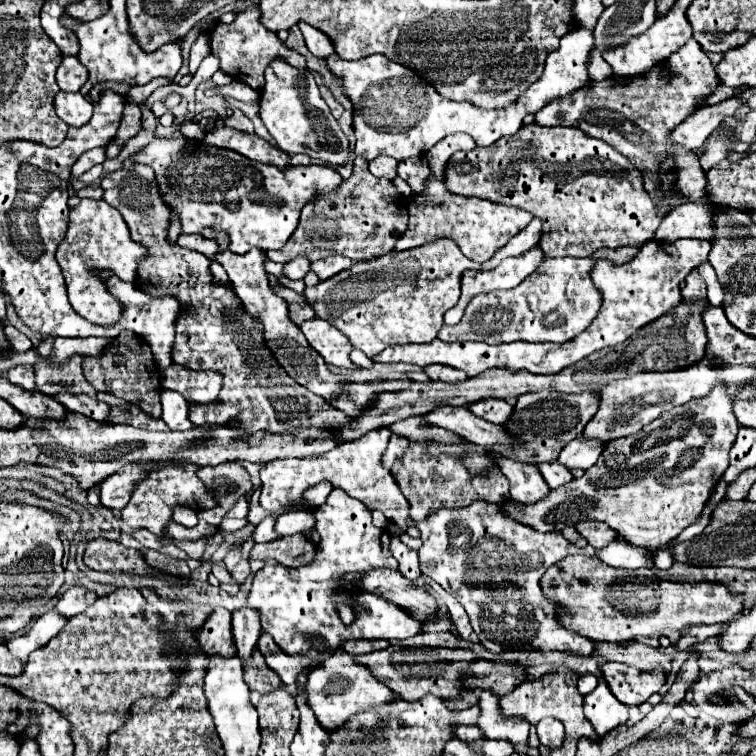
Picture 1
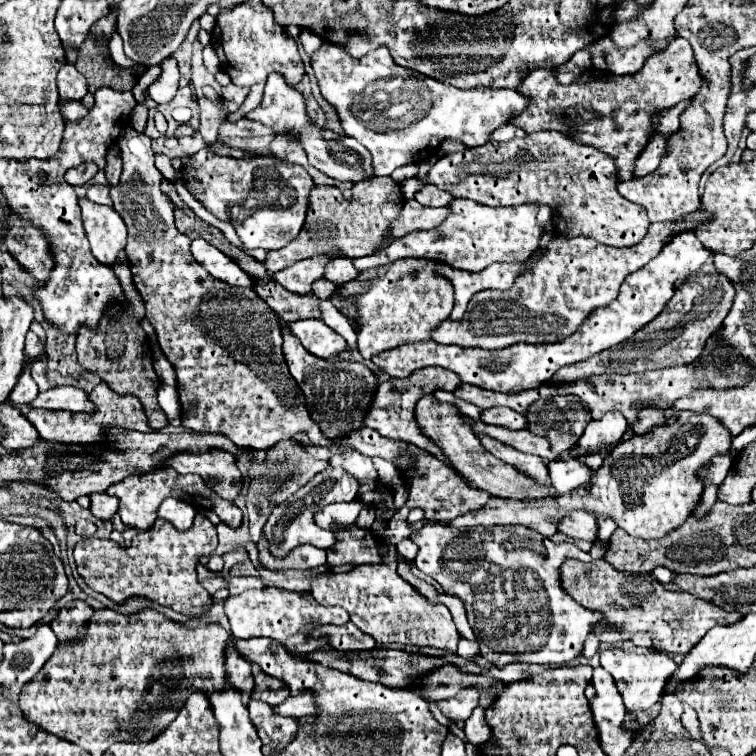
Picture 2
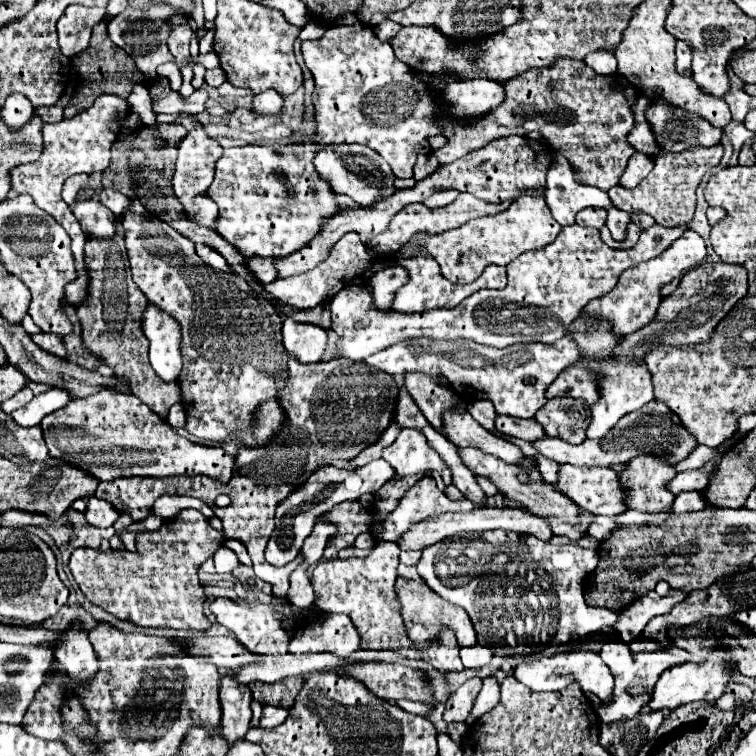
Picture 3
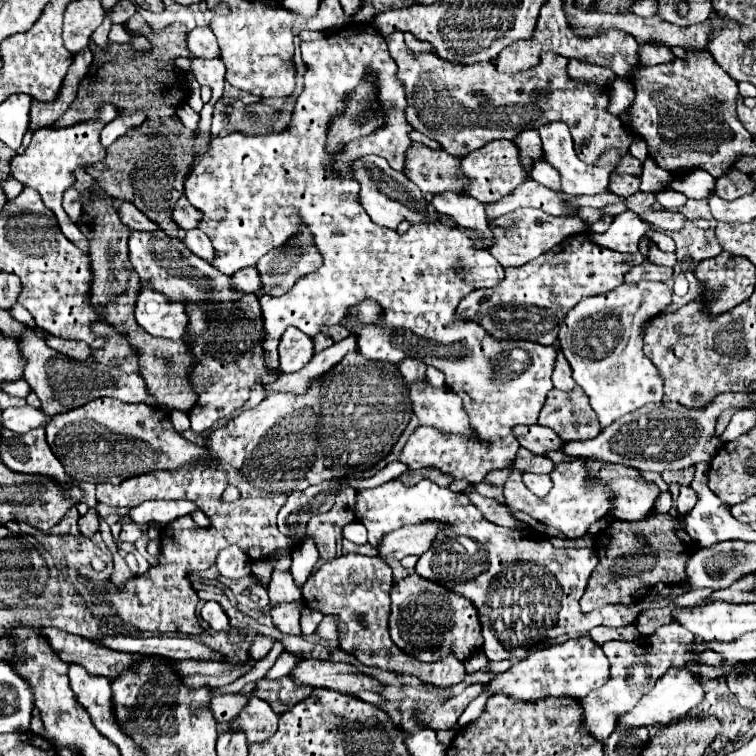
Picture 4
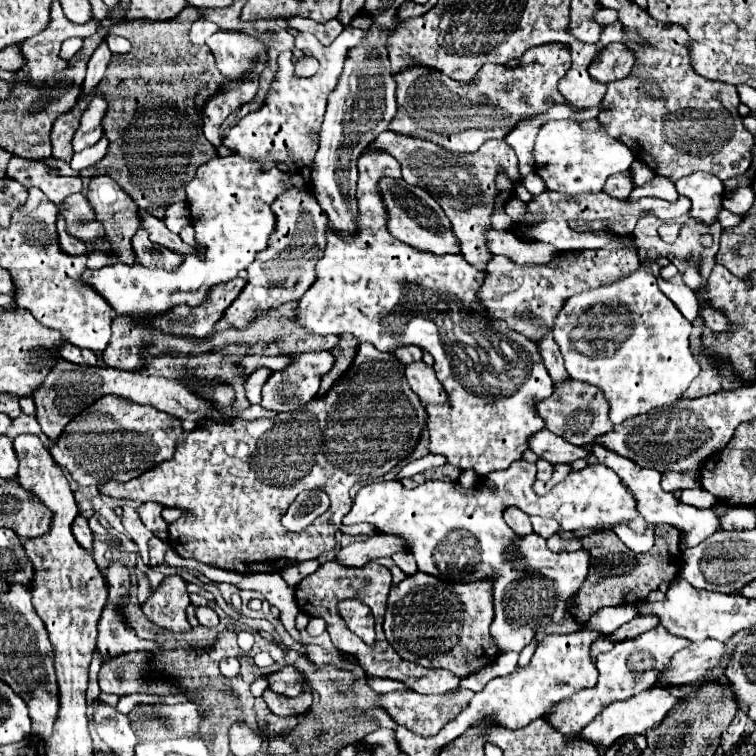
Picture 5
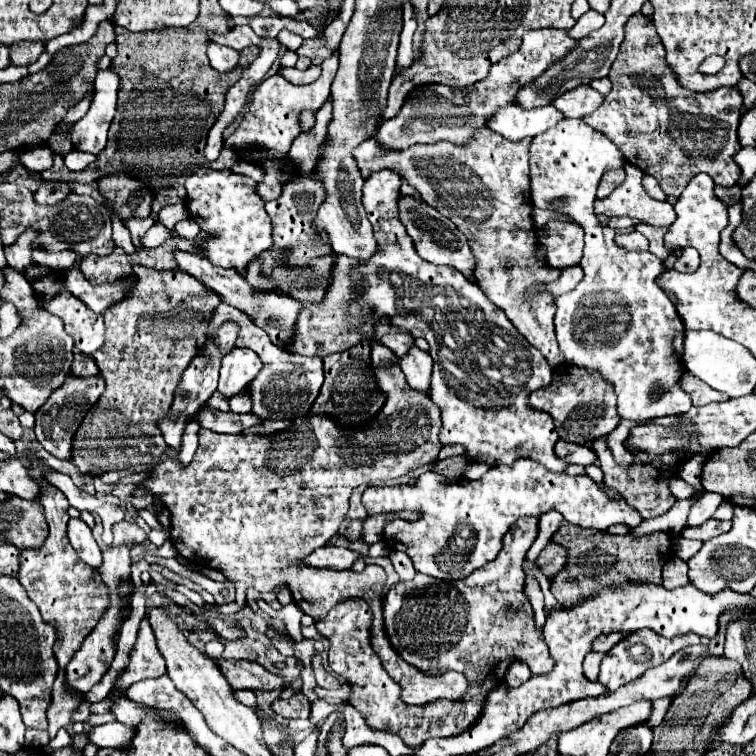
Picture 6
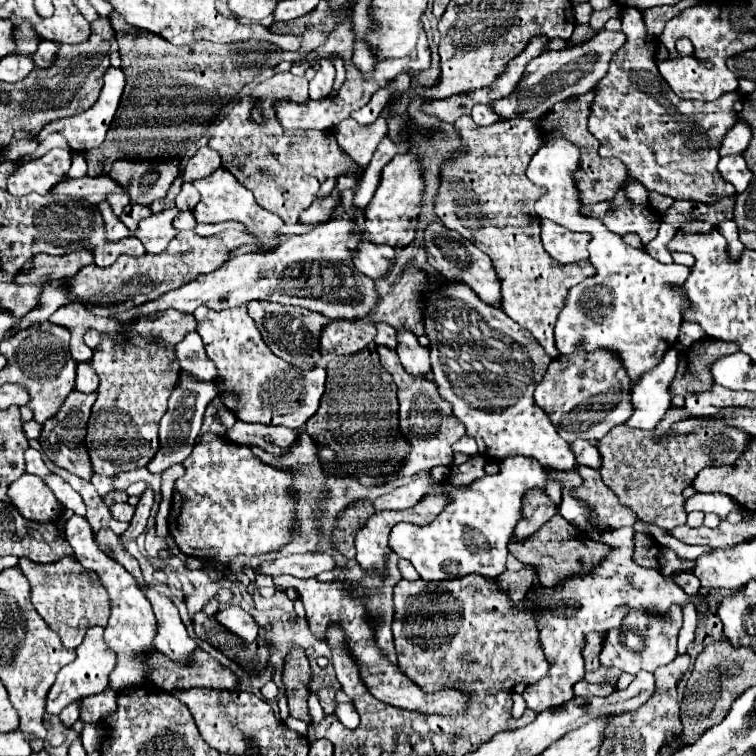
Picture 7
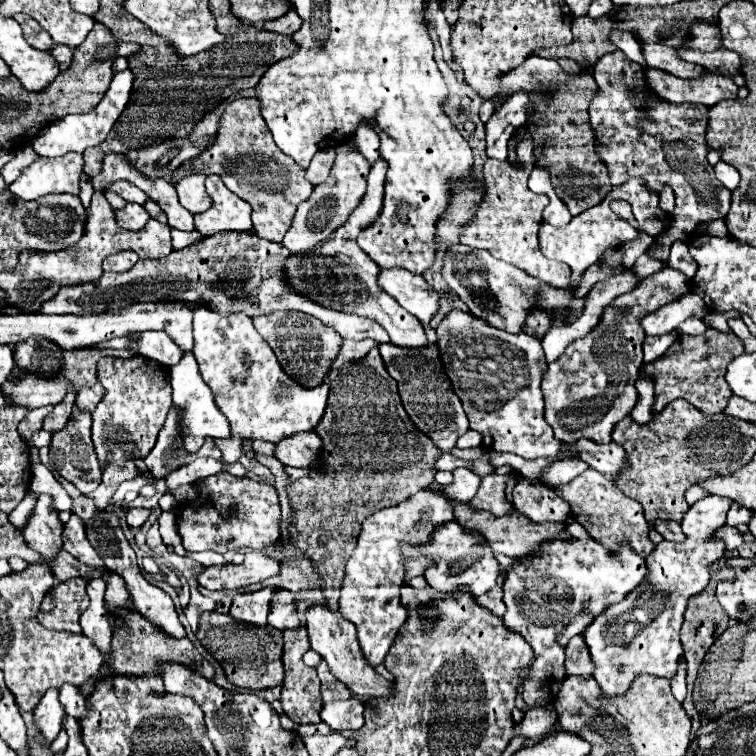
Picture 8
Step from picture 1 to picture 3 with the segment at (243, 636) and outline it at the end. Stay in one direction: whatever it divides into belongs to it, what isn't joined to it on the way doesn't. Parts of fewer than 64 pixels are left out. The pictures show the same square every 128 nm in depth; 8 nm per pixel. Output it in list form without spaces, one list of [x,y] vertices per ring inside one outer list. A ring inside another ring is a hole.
[[[224,676],[220,684],[220,706],[222,706],[222,738],[230,744],[234,740],[244,738],[244,734],[250,728],[250,700],[252,692],[248,686],[238,684],[232,676]]]

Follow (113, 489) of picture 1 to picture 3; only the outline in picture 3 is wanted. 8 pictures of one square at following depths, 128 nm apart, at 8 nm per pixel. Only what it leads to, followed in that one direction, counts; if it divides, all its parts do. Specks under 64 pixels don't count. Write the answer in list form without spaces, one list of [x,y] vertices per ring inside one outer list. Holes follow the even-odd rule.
[[[92,496],[92,498],[88,498],[88,508],[86,508],[84,516],[86,516],[86,522],[88,522],[90,526],[110,528],[110,526],[118,520],[120,514],[110,506],[110,502]]]

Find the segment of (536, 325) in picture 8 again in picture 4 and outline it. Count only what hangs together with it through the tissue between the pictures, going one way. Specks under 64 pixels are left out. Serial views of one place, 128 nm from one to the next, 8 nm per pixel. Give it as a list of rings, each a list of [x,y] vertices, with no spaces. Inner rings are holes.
[[[414,142],[410,152],[406,152],[406,176],[418,184],[418,188],[424,194],[442,194],[442,192],[456,192],[456,194],[464,194],[466,190],[462,188],[462,180],[458,180],[458,164],[460,164],[460,156],[450,156],[444,150],[430,150],[426,146],[416,146],[420,142]],[[558,350],[558,354],[556,354],[556,364],[554,364],[552,382],[554,382],[554,388],[564,390],[564,392],[570,392],[570,390],[576,386],[576,384],[574,384],[574,380],[572,380],[570,366],[566,364],[566,358],[562,356],[562,352],[560,352],[560,350]]]

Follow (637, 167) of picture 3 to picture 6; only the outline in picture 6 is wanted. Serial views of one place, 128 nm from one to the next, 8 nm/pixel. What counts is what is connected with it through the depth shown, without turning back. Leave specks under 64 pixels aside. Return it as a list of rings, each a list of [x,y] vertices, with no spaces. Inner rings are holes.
[[[614,168],[610,172],[606,172],[606,176],[602,176],[600,184],[598,184],[598,192],[596,198],[606,198],[610,196],[610,192],[614,192],[614,188],[618,188],[618,184],[622,184],[624,180],[624,168]]]

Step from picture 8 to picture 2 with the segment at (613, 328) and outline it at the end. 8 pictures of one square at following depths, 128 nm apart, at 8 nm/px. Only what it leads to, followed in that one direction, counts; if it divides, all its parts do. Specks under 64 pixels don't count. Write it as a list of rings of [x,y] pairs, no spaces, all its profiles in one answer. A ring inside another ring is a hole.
[[[556,396],[538,400],[528,408],[528,430],[546,436],[554,452],[566,452],[580,440],[586,424],[592,420],[590,412],[572,396]]]

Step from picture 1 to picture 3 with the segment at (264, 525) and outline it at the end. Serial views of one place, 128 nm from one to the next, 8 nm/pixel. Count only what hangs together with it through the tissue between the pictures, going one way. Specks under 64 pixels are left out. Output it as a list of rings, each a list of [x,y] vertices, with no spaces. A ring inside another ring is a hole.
[[[374,460],[358,470],[340,470],[334,466],[324,466],[316,470],[300,488],[296,488],[286,500],[280,502],[276,510],[276,528],[266,548],[266,562],[276,568],[292,562],[300,552],[304,538],[312,532],[314,520],[322,512],[334,508],[344,500],[358,500],[362,494],[378,492],[392,476],[394,476],[394,468],[386,464],[386,460]]]

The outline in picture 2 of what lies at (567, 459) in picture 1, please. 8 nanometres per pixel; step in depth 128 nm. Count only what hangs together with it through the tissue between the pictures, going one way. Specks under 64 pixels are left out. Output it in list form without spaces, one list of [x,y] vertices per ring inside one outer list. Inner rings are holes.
[[[606,412],[606,416],[602,416],[598,420],[590,420],[590,424],[586,426],[586,430],[576,446],[582,450],[600,452],[602,446],[618,442],[622,438],[622,434],[626,432],[626,426],[628,426],[628,422],[622,416],[622,412]]]

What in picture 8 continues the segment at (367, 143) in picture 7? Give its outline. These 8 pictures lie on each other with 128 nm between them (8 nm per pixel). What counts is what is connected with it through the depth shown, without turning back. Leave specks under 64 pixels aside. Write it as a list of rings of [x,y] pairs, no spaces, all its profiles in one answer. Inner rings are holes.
[[[342,144],[336,150],[338,150],[338,156],[336,156],[336,162],[332,166],[328,180],[324,184],[316,186],[314,192],[310,194],[310,198],[298,206],[296,216],[290,224],[290,230],[286,232],[286,236],[282,240],[282,246],[286,246],[292,254],[310,252],[310,248],[326,242],[336,228],[346,224],[350,212],[362,202],[362,196],[366,194],[366,176],[368,176],[370,164],[350,144]]]

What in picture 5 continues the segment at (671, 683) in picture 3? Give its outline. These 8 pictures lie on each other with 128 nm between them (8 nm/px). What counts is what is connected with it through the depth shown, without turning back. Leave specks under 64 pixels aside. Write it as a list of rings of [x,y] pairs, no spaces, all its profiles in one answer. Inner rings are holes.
[[[654,686],[646,692],[640,692],[638,696],[632,696],[630,700],[614,702],[608,708],[604,708],[590,724],[586,724],[584,732],[578,732],[578,736],[566,734],[566,740],[586,740],[586,742],[594,744],[600,754],[604,754],[610,748],[610,744],[614,744],[618,738],[622,738],[626,734],[644,734],[644,732],[656,728],[664,720],[664,716],[680,702],[680,698],[674,698],[670,694],[670,690],[672,688],[668,688],[668,686]]]

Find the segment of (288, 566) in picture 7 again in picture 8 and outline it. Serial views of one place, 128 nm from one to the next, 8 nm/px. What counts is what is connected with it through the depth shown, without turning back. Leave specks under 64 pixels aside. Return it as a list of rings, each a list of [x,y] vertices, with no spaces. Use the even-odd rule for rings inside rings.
[[[246,552],[242,564],[214,564],[198,574],[198,584],[206,590],[244,590],[276,576],[280,566],[262,552]]]

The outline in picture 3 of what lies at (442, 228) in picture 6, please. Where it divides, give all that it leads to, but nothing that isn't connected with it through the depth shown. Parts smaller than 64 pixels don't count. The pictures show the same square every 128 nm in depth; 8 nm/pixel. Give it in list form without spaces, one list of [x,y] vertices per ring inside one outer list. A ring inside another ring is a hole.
[[[356,143],[324,145],[324,148],[316,154],[314,164],[316,164],[318,174],[330,182],[334,192],[350,196],[362,208],[372,208],[380,200],[390,198],[392,192],[398,192],[398,188],[394,186],[396,176],[390,164],[382,156],[378,156],[378,152],[364,145]]]

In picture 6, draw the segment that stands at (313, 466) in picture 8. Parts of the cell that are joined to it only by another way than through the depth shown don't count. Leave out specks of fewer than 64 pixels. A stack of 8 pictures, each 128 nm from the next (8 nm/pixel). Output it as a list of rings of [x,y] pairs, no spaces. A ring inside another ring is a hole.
[[[204,406],[198,416],[194,416],[202,424],[202,428],[208,428],[212,432],[222,432],[222,434],[242,434],[244,428],[258,426],[262,420],[254,414],[232,414],[232,412],[220,412],[214,408]]]

